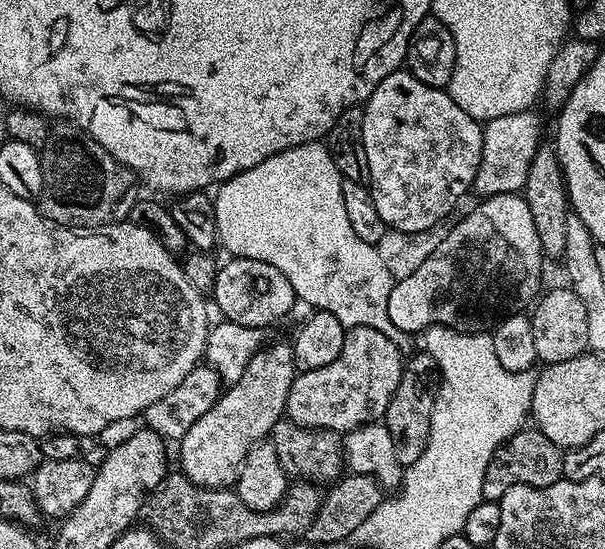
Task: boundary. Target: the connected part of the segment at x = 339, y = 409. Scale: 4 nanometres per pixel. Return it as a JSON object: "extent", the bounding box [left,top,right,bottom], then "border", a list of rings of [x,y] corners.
{"extent":[285,327,403,433],"border":[[[354,327],[346,330],[343,353],[331,365],[323,365],[323,369],[302,371],[294,378],[291,393],[287,397],[285,415],[289,422],[301,427],[311,427],[315,431],[335,431],[348,433],[365,423],[376,423],[382,418],[391,405],[391,397],[399,385],[399,377],[403,370],[403,351],[396,347],[379,329],[370,327]]]}

